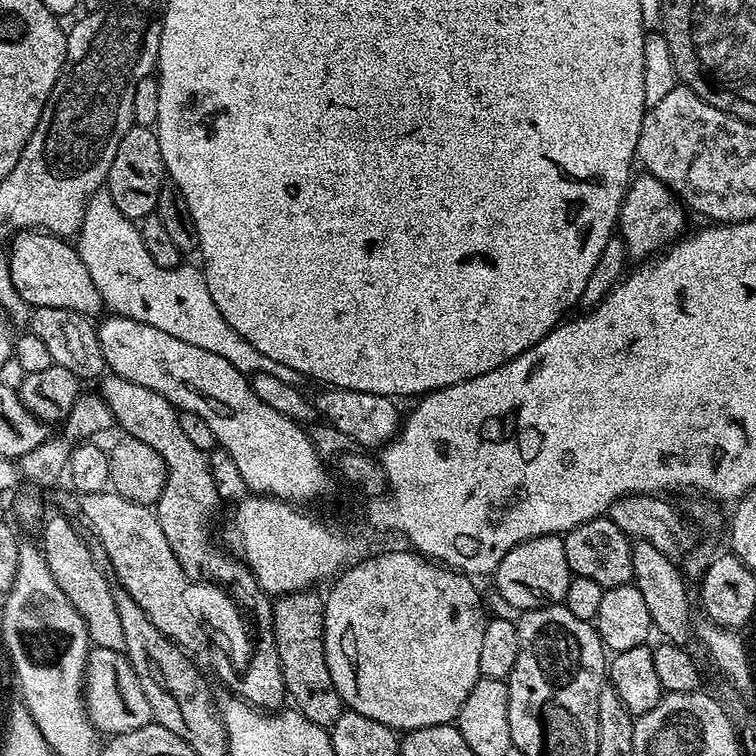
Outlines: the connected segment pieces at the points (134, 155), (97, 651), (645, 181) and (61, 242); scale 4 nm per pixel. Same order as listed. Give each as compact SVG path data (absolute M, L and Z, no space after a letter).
M134 126L122 134L114 162L110 162L106 190L114 198L114 206L122 210L126 219L139 222L156 211L158 194L166 186L166 169L162 158L162 146L158 146L155 131L148 126Z
M93 647L88 653L88 666L84 669L84 709L97 733L108 732L109 737L153 723L150 702L142 690L142 682L138 682L138 674L134 674L134 666L130 666L123 652L105 648Z
M647 174L637 175L629 183L628 193L624 195L618 221L618 236L624 241L627 255L632 258L648 258L673 243L685 231L684 212L686 213L685 205L667 184Z
M20 230L11 237L11 244L12 249L6 252L10 278L14 290L24 299L25 305L32 308L58 306L89 318L101 315L104 300L98 294L98 286L94 286L94 278L90 278L86 262L82 262L75 247L67 239L47 230Z

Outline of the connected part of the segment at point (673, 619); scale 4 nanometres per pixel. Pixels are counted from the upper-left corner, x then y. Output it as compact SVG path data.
M637 540L633 543L632 577L636 588L642 590L642 599L650 610L653 629L661 632L665 641L683 645L692 628L692 612L688 602L688 586L683 574L676 569L676 563L673 557L662 554L658 546L650 546L650 542Z

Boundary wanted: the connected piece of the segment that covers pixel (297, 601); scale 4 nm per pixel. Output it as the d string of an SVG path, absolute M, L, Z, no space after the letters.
M316 590L289 592L286 596L275 597L273 608L274 646L278 650L278 658L282 658L282 678L285 693L293 700L295 711L302 713L307 720L320 728L331 729L332 724L345 711L344 700L334 686L334 678L330 678L330 666L326 666L326 650L324 649L324 596Z

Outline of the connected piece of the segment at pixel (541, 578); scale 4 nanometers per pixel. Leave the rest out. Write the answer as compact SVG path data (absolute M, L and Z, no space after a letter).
M559 535L539 536L533 540L523 540L509 550L506 558L502 558L494 573L494 588L515 608L546 608L549 604L560 604L564 601L572 577L566 562L563 539Z

